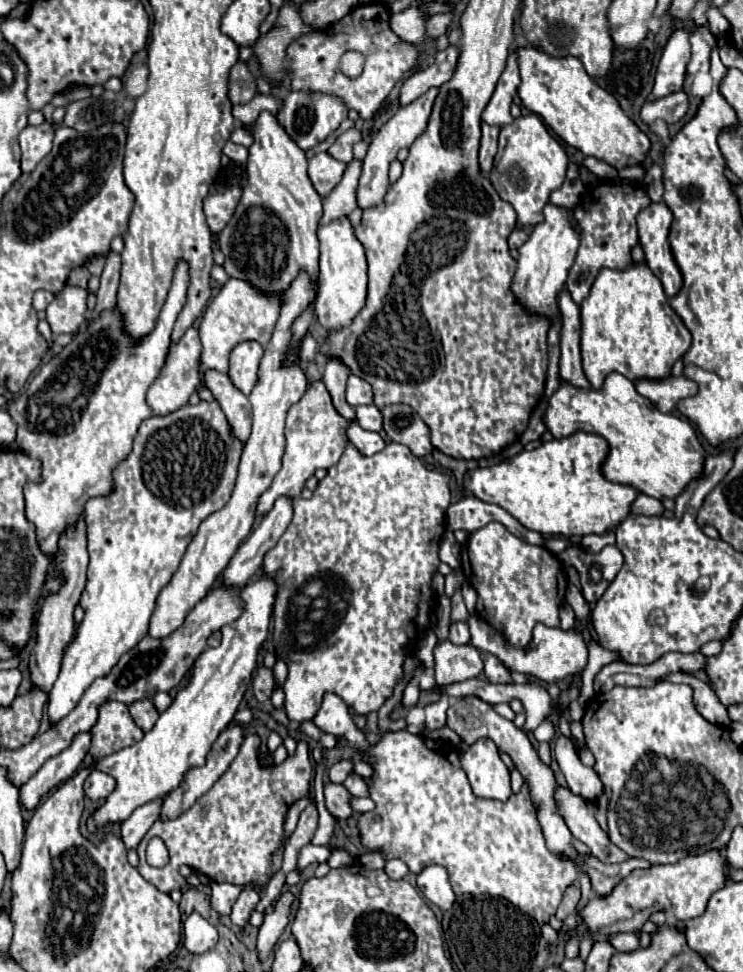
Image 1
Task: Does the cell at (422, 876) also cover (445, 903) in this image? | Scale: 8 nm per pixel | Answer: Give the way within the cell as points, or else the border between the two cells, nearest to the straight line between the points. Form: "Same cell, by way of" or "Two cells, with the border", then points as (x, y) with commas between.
Same cell, by way of (442, 888)

